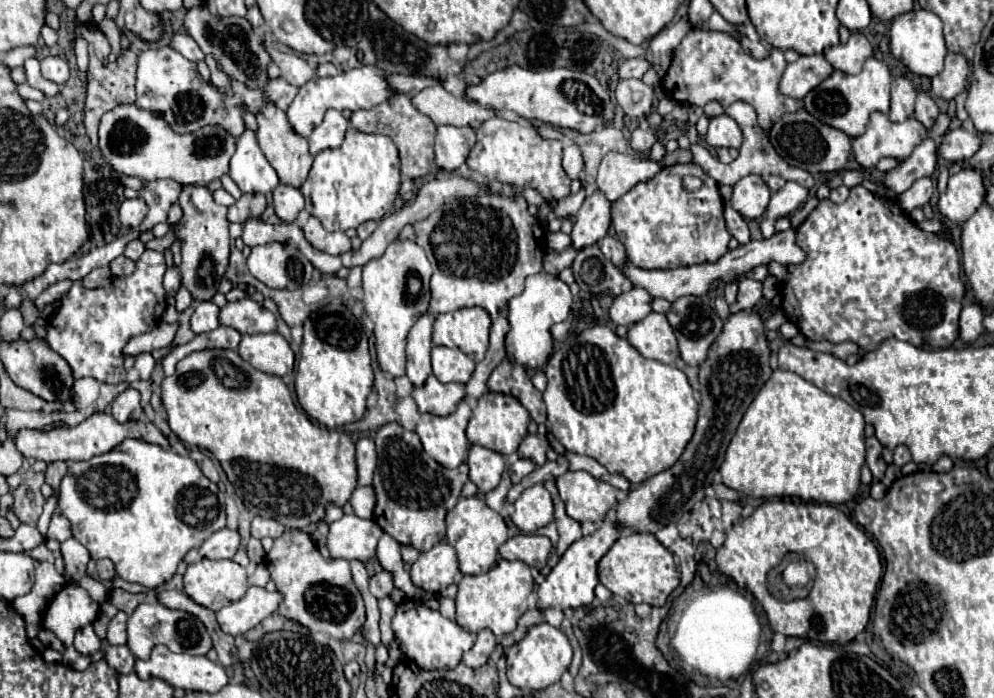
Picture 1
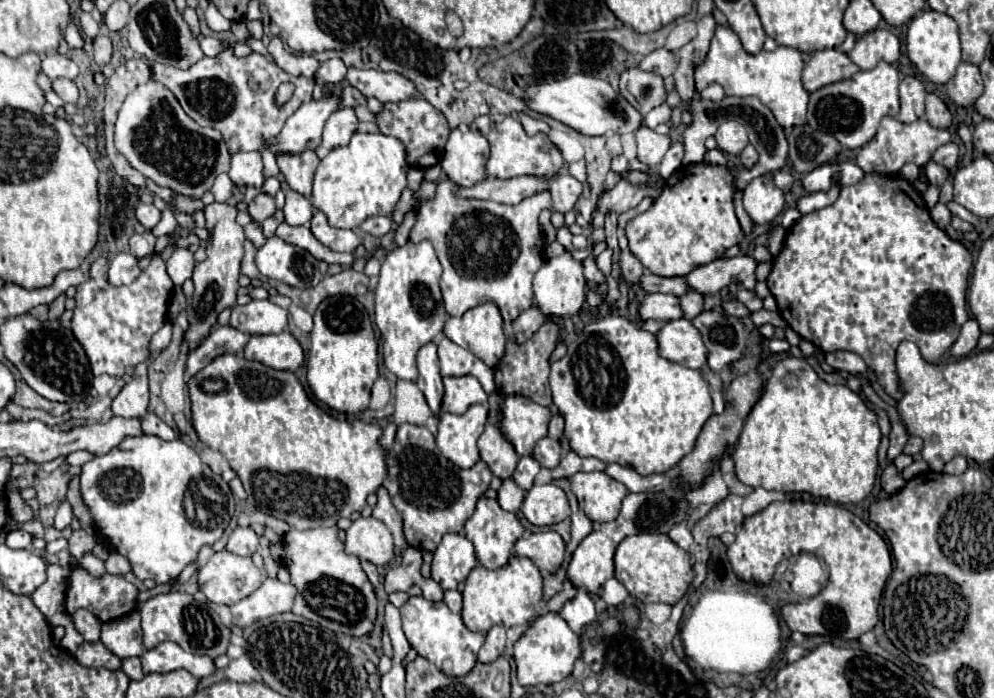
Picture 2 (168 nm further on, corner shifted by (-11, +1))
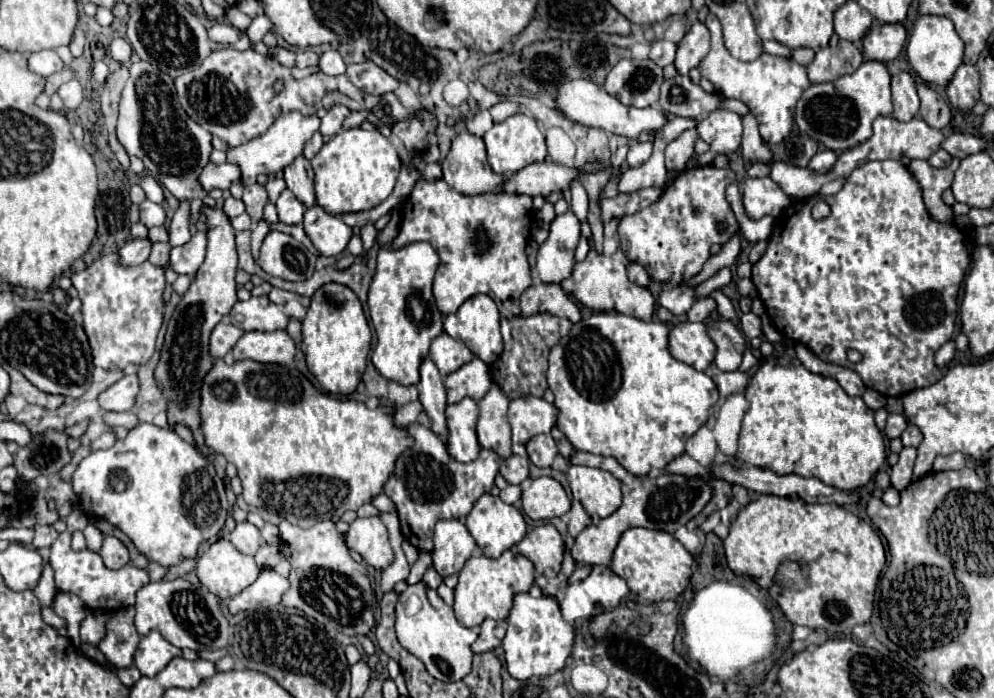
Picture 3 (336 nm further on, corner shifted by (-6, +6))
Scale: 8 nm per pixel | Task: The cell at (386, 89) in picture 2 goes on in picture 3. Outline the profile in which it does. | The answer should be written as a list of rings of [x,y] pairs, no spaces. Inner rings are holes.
[[[372,61],[348,65],[346,75],[366,95],[384,95],[388,91],[396,91],[398,89],[398,81],[394,77],[390,77],[384,69],[374,65]]]

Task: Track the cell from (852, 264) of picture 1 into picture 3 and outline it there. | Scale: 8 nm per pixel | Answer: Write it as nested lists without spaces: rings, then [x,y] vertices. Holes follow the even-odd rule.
[[[870,161],[862,167],[858,167],[836,195],[828,195],[828,205],[832,207],[832,213],[830,213],[830,217],[826,217],[822,221],[812,219],[812,213],[810,213],[812,205],[818,199],[820,197],[808,197],[802,201],[794,201],[780,217],[776,217],[772,235],[768,239],[768,249],[760,257],[760,261],[752,265],[752,283],[758,291],[758,297],[764,303],[764,309],[766,309],[766,315],[770,317],[772,327],[776,331],[780,331],[784,337],[806,345],[818,359],[856,371],[862,377],[866,387],[876,389],[878,393],[882,393],[886,397],[902,397],[902,395],[910,393],[912,389],[934,385],[942,377],[942,371],[934,365],[934,353],[954,335],[954,325],[956,325],[956,315],[958,315],[958,293],[960,293],[960,285],[966,275],[966,269],[970,267],[970,261],[972,261],[972,257],[970,257],[970,239],[972,239],[970,233],[972,231],[958,227],[954,221],[952,223],[934,221],[922,201],[920,183],[912,177],[908,167],[904,167],[900,161]],[[826,345],[832,347],[830,353],[824,353]],[[848,349],[858,349],[862,353],[862,361],[850,363],[846,359]]]

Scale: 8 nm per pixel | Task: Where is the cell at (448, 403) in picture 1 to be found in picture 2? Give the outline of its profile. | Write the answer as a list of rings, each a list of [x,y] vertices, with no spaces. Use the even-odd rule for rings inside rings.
[[[461,376],[461,378],[443,378],[445,394],[443,394],[443,412],[463,414],[471,404],[487,402],[487,394],[483,392],[479,380],[475,376]]]

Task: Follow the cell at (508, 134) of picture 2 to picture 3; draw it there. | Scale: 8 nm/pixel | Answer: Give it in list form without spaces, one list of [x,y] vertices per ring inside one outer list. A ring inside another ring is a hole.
[[[510,115],[502,123],[496,123],[486,135],[484,143],[488,149],[488,163],[494,173],[512,175],[530,163],[540,163],[546,159],[546,141],[536,121],[530,115]]]

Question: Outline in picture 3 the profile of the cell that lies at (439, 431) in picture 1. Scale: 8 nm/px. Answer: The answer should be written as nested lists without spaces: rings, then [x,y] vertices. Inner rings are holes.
[[[466,397],[460,403],[446,407],[448,431],[450,437],[446,441],[448,453],[456,461],[474,461],[480,453],[480,443],[476,437],[476,421],[478,421],[478,405],[474,399]]]

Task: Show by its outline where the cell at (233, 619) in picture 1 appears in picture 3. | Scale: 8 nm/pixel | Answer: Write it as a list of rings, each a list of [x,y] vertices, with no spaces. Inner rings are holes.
[[[262,569],[260,577],[248,587],[244,589],[244,593],[238,593],[236,597],[232,597],[228,601],[228,609],[230,613],[238,613],[238,611],[260,611],[260,609],[268,609],[272,605],[278,605],[282,595],[288,591],[290,583],[286,577],[278,575],[274,569]]]

